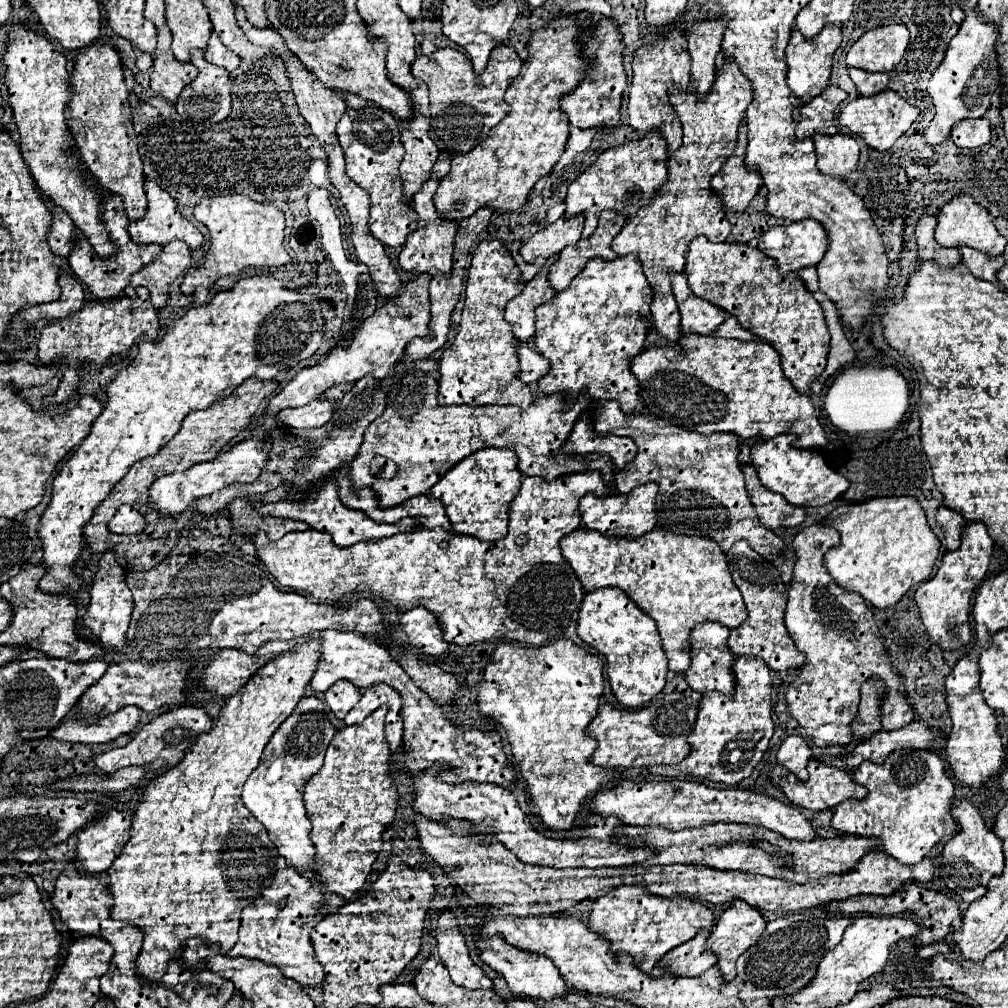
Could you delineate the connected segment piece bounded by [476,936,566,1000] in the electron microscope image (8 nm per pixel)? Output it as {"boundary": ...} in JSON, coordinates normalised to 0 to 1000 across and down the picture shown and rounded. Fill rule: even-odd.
{"boundary":[[[472,929],[472,938],[474,938],[476,952],[480,956],[484,956],[490,964],[494,964],[504,974],[508,986],[532,988],[536,992],[550,992],[550,990],[558,990],[562,986],[562,978],[560,978],[556,964],[550,960],[548,952],[544,952],[542,948],[512,942],[510,938],[502,937],[498,933],[498,929],[484,929],[484,931]]]}

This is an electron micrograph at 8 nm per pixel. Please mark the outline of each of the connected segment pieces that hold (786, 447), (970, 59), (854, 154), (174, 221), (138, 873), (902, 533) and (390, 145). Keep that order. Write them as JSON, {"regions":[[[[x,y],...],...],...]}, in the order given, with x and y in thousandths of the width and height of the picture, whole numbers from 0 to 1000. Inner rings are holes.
{"regions":[[[[772,431],[760,438],[754,437],[750,444],[746,444],[744,452],[754,478],[762,486],[776,490],[788,502],[817,502],[827,498],[833,490],[841,486],[841,476],[835,470],[827,468],[813,448],[786,442],[788,437],[790,433],[786,431]]],[[[970,10],[958,14],[958,20],[954,22],[950,34],[940,44],[935,63],[923,77],[919,91],[929,107],[929,113],[921,123],[921,127],[917,129],[917,139],[921,145],[935,143],[942,135],[942,127],[948,121],[958,117],[974,117],[984,103],[984,93],[990,89],[992,67],[986,50],[990,32],[986,24],[976,24],[972,18],[974,16]]],[[[810,133],[806,135],[812,153],[812,169],[821,175],[839,177],[847,171],[853,147],[851,141],[841,133]]],[[[145,179],[143,181],[143,188],[145,188],[145,194],[147,194],[147,206],[145,206],[145,212],[143,216],[139,218],[129,218],[127,222],[127,232],[131,234],[131,238],[135,242],[167,242],[169,238],[177,236],[177,238],[183,238],[188,246],[200,246],[202,244],[202,234],[196,230],[196,226],[187,220],[175,206],[175,200],[171,198],[171,194],[167,190],[163,190],[153,179]]],[[[308,635],[306,639],[268,655],[238,687],[226,692],[218,712],[212,714],[210,726],[198,728],[194,738],[173,762],[145,780],[143,794],[133,804],[129,833],[107,863],[107,877],[113,889],[111,911],[131,915],[143,925],[141,944],[135,954],[141,970],[159,972],[167,954],[181,946],[183,935],[188,931],[216,935],[219,945],[225,946],[236,933],[240,901],[254,893],[254,889],[258,889],[270,875],[276,853],[274,839],[266,831],[262,817],[258,817],[240,798],[238,786],[252,766],[266,734],[302,690],[302,683],[308,677],[315,653],[317,639],[315,635]]],[[[905,492],[865,494],[827,504],[815,520],[831,526],[833,540],[819,550],[823,571],[843,587],[851,587],[869,603],[887,601],[905,581],[919,577],[933,548],[933,536],[925,530],[913,498]]],[[[361,105],[357,109],[343,109],[333,127],[337,145],[343,155],[343,173],[367,192],[367,230],[373,238],[387,246],[399,246],[405,232],[415,224],[415,212],[405,206],[399,192],[397,161],[401,157],[401,145],[397,141],[397,129],[393,117],[375,107]]]]}

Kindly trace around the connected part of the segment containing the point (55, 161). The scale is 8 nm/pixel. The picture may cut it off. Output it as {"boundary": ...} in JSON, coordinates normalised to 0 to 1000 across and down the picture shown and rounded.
{"boundary":[[[14,24],[12,32],[8,32],[2,62],[6,65],[4,83],[8,87],[8,101],[20,131],[22,157],[28,163],[38,188],[42,188],[67,210],[75,226],[85,232],[97,254],[107,256],[115,250],[115,244],[109,240],[109,234],[99,220],[99,192],[87,187],[77,155],[73,151],[67,151],[73,149],[73,137],[63,117],[63,107],[67,105],[71,95],[71,87],[67,83],[65,56],[60,54],[54,44],[48,42],[44,36],[28,30],[24,24]]]}

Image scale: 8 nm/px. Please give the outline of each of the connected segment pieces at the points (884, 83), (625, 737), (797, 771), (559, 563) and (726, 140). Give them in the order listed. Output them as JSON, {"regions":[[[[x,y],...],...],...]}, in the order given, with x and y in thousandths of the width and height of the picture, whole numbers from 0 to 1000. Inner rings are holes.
{"regions":[[[[843,67],[841,71],[853,95],[865,95],[881,87],[881,73],[865,73],[865,71],[851,69],[851,67]]],[[[688,685],[657,687],[657,696],[647,696],[643,702],[621,704],[607,698],[595,698],[593,710],[583,718],[581,728],[593,736],[585,756],[597,762],[635,762],[651,758],[675,758],[683,748],[683,728],[690,718],[694,688]]],[[[782,730],[774,742],[772,742],[772,758],[778,760],[780,764],[784,764],[792,774],[802,774],[802,766],[800,766],[800,758],[806,752],[806,744],[802,740],[802,736],[796,730]]],[[[595,468],[562,470],[550,478],[540,478],[538,474],[520,474],[516,490],[506,499],[504,532],[492,540],[480,540],[468,532],[448,530],[438,524],[421,524],[399,528],[373,538],[357,538],[345,544],[337,544],[329,538],[327,530],[308,524],[304,528],[288,528],[274,538],[266,536],[262,528],[256,528],[252,542],[258,558],[266,563],[278,581],[294,587],[306,587],[313,595],[339,597],[349,591],[369,591],[381,593],[399,605],[409,605],[419,599],[435,611],[442,627],[440,635],[446,639],[464,641],[480,637],[484,633],[506,633],[518,639],[538,641],[540,637],[550,637],[556,633],[556,629],[560,629],[567,615],[567,609],[575,603],[579,591],[577,579],[556,548],[556,536],[575,522],[573,498],[584,488],[592,488],[592,492],[605,489]],[[514,532],[522,532],[524,540],[514,542]]],[[[718,60],[698,99],[694,99],[687,87],[681,87],[679,91],[675,91],[675,87],[667,87],[665,101],[677,121],[677,145],[663,157],[663,179],[651,188],[647,202],[635,206],[635,210],[619,222],[617,230],[607,238],[607,248],[613,254],[625,250],[635,254],[639,272],[649,288],[645,304],[647,323],[655,329],[655,333],[671,339],[675,335],[675,310],[665,286],[663,268],[679,268],[683,242],[690,234],[698,232],[705,240],[715,241],[726,228],[718,212],[716,198],[704,187],[704,179],[728,151],[732,125],[746,101],[746,83],[742,83],[742,77],[734,71],[728,60]]]]}

